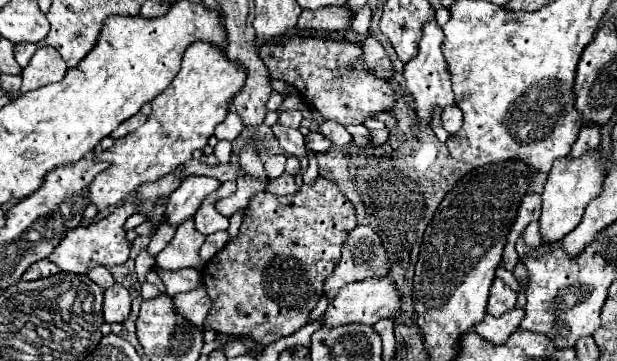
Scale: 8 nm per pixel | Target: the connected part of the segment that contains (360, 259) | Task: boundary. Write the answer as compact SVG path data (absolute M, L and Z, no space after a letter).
M358 225L346 239L342 247L342 259L336 265L334 275L324 283L324 295L334 299L342 285L352 281L362 281L370 277L384 277L388 273L386 253L382 249L380 237L372 227Z

